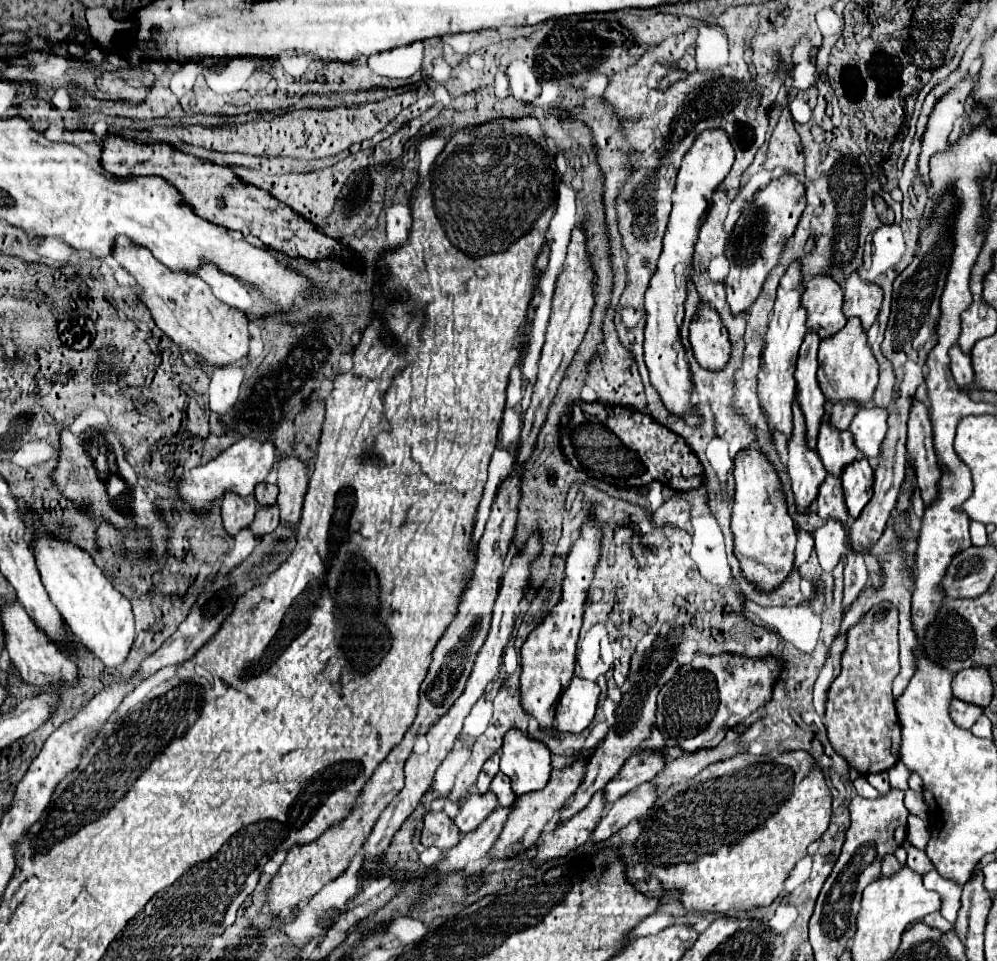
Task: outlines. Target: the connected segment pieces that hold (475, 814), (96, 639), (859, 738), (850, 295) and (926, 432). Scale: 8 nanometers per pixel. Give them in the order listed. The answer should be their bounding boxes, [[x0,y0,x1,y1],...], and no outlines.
[[453,791,497,833],[17,499,135,667],[825,601,901,775],[843,271,883,329],[907,397,939,505]]

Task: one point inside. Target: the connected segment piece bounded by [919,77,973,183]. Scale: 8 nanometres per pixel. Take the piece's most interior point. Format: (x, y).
(951, 107)

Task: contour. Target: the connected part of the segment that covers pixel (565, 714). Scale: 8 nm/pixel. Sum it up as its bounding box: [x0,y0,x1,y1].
[555,675,599,733]

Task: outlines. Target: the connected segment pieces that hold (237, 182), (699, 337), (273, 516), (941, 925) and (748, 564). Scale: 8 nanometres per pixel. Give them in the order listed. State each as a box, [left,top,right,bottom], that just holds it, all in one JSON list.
[[101,135,347,261],[689,305,731,369],[251,503,279,537],[923,911,953,931],[731,449,797,589]]

